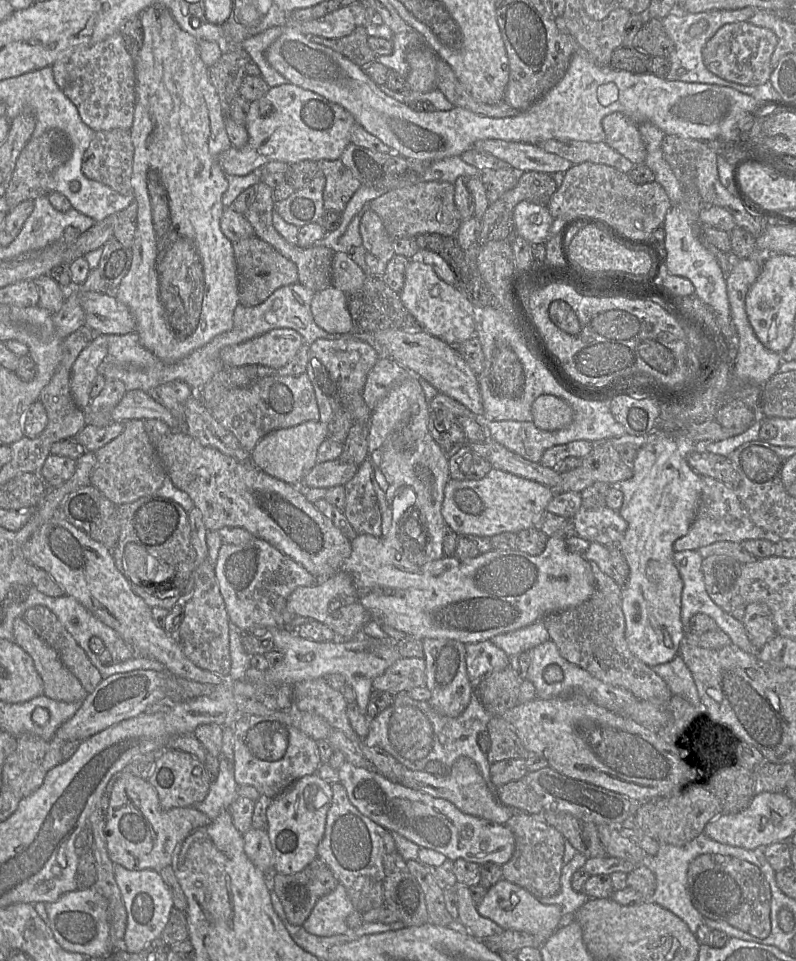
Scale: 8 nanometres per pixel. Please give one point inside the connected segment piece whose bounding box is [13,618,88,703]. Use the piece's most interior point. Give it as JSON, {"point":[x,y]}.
{"point":[59,684]}

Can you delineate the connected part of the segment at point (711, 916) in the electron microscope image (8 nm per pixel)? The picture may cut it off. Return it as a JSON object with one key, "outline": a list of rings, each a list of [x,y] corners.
{"outline":[[[703,854],[691,862],[687,885],[691,902],[703,919],[726,923],[760,939],[769,936],[771,891],[754,864],[732,856]]]}

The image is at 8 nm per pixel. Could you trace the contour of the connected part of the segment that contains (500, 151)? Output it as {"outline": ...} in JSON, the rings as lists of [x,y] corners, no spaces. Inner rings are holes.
{"outline":[[[486,139],[476,141],[473,149],[494,155],[518,172],[565,173],[573,166],[567,159],[548,153],[534,144]]]}

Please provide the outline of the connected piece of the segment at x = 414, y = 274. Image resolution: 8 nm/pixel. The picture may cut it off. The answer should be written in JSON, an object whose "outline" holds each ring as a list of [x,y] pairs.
{"outline":[[[419,257],[410,259],[405,270],[404,287],[399,296],[423,330],[449,345],[458,345],[476,334],[476,307],[457,285],[443,281],[434,269]]]}

